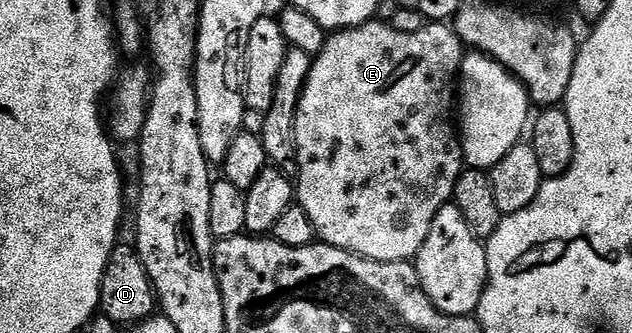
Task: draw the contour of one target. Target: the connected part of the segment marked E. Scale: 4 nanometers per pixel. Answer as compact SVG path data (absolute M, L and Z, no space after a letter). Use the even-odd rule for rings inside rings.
M372 20L360 26L350 26L347 30L334 31L321 52L314 55L311 71L301 92L301 100L297 104L295 164L299 179L296 177L293 185L297 204L305 212L305 216L309 216L309 224L313 224L316 239L322 245L341 248L374 262L411 262L418 254L421 244L425 244L425 236L429 236L429 228L433 228L437 212L454 199L455 185L465 169L461 138L452 118L453 103L457 98L455 85L465 47L455 35L454 29L447 24L425 24L421 32L397 32L386 21L379 21Z

